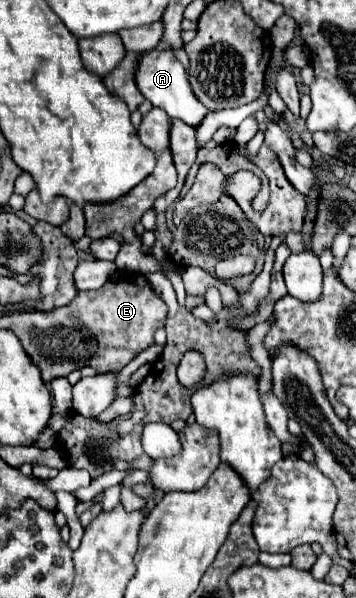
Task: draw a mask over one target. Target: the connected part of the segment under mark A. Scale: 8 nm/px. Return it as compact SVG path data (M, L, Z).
M149 50L143 52L137 60L137 68L135 68L135 84L139 86L141 94L153 102L153 106L163 108L171 118L179 118L191 126L197 126L203 122L207 108L193 96L191 86L187 82L187 74L183 64L175 58L173 52L165 52L165 50Z

